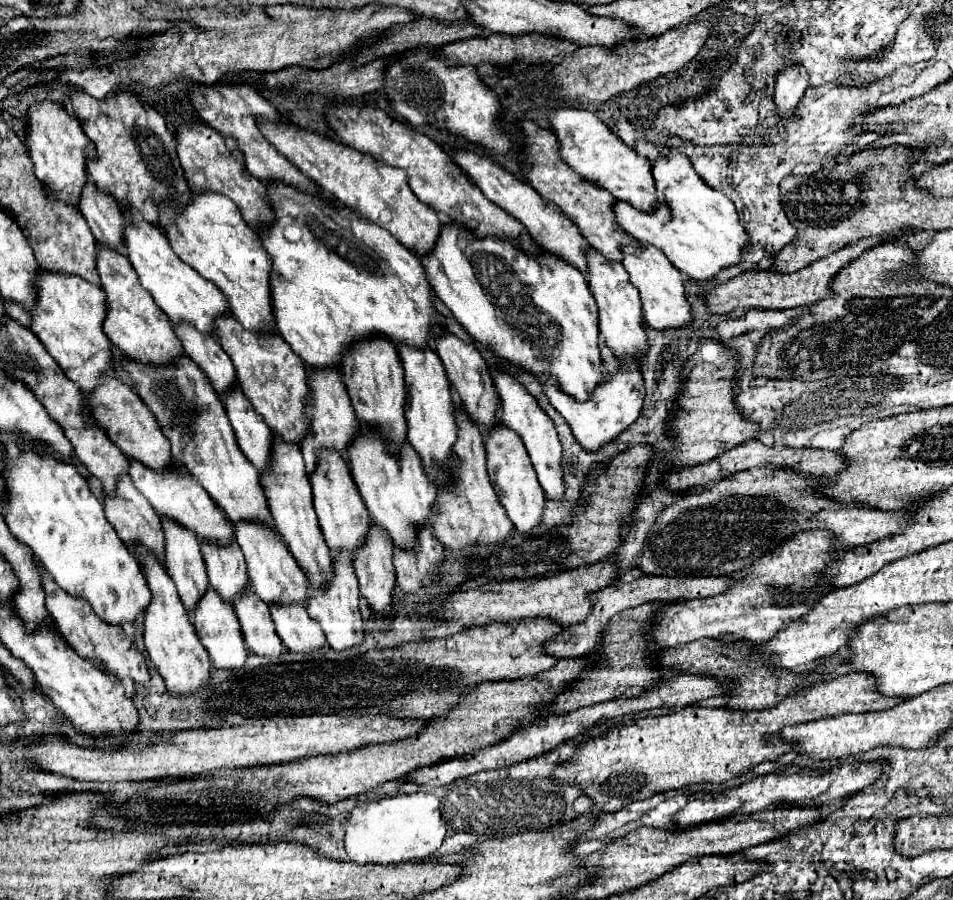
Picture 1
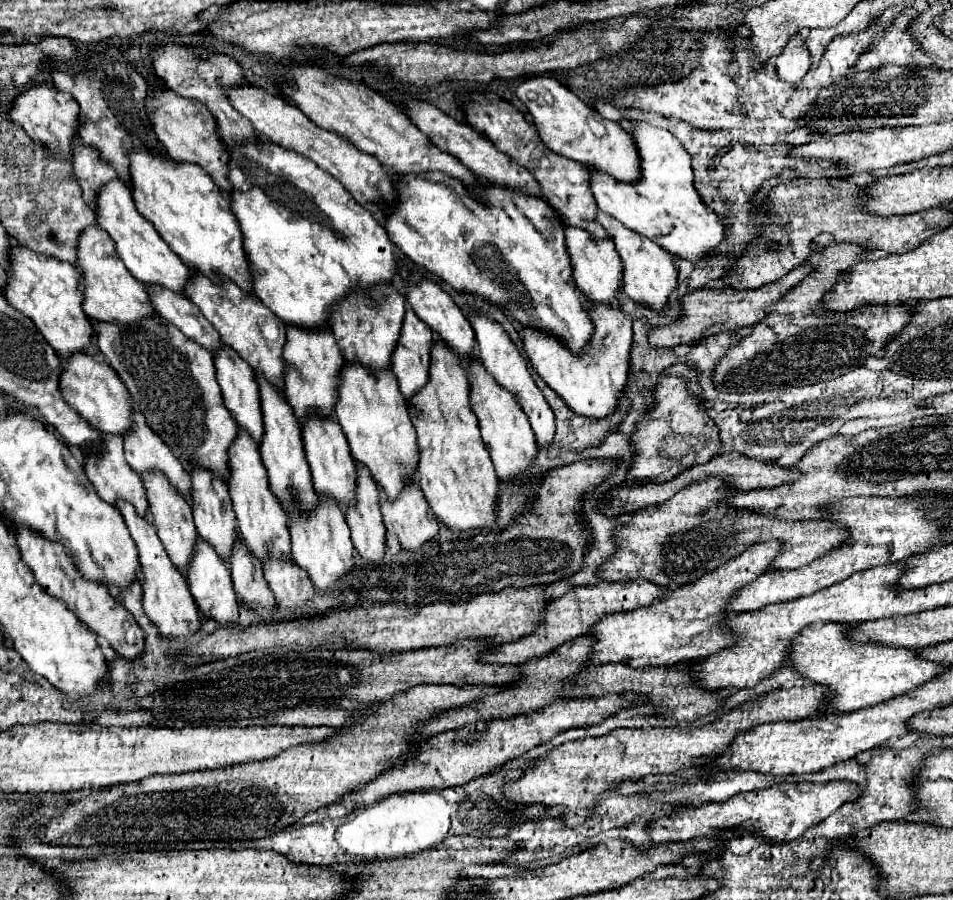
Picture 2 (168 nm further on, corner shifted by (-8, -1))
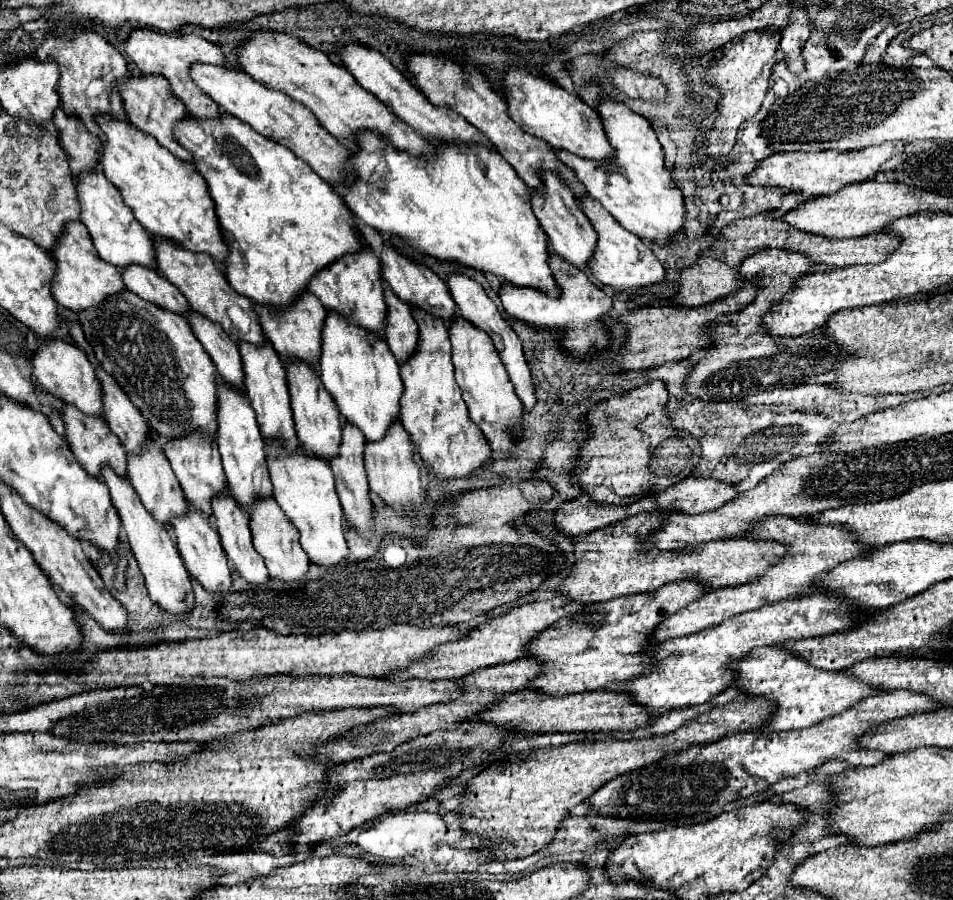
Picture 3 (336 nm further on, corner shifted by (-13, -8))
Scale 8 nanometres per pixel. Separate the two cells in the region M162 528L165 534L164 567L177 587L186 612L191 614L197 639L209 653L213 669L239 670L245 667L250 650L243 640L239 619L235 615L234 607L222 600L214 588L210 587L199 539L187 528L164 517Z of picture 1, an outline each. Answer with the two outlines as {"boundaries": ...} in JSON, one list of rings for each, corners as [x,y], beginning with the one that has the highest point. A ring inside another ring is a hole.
{"boundaries":[[[[162,517],[162,528],[165,534],[164,567],[167,574],[177,587],[177,592],[187,613],[192,614],[201,600],[201,597],[210,588],[206,564],[200,548],[200,541],[193,532]]],[[[210,587],[201,597],[197,609],[191,614],[193,627],[200,644],[209,653],[213,669],[216,670],[239,670],[245,667],[250,650],[247,649],[239,619],[235,615],[234,607],[227,604],[214,588]]]]}

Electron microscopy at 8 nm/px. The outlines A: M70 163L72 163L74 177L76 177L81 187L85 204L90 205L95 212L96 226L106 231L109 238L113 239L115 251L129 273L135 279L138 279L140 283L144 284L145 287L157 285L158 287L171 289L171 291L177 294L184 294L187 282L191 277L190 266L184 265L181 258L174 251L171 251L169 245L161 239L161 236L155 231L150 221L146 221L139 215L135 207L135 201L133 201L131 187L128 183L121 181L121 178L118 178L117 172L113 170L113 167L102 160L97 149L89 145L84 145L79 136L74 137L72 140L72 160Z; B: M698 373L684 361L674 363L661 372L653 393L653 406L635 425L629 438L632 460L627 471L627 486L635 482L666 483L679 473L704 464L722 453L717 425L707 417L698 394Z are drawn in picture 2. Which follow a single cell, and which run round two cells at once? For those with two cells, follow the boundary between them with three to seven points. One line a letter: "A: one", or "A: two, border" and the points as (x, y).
A: two, border (117, 177), (111, 178), (96, 192), (94, 209)
B: one

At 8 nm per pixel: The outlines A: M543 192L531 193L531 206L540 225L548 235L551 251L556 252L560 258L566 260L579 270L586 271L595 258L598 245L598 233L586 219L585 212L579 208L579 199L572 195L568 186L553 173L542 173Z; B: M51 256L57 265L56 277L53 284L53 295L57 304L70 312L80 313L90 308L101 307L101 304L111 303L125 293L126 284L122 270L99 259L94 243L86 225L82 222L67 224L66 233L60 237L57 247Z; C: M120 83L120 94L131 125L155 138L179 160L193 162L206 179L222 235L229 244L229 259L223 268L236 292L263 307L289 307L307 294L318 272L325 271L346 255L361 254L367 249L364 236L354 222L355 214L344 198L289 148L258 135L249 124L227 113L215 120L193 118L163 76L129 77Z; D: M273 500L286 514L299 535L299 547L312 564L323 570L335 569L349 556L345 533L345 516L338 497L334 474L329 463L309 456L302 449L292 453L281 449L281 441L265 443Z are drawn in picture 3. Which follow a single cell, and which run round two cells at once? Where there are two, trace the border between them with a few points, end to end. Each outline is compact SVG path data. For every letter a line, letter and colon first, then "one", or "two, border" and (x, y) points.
A: one
B: one
C: two, border (190, 116), (183, 119), (173, 131), (175, 138), (193, 155), (194, 162)
D: one

